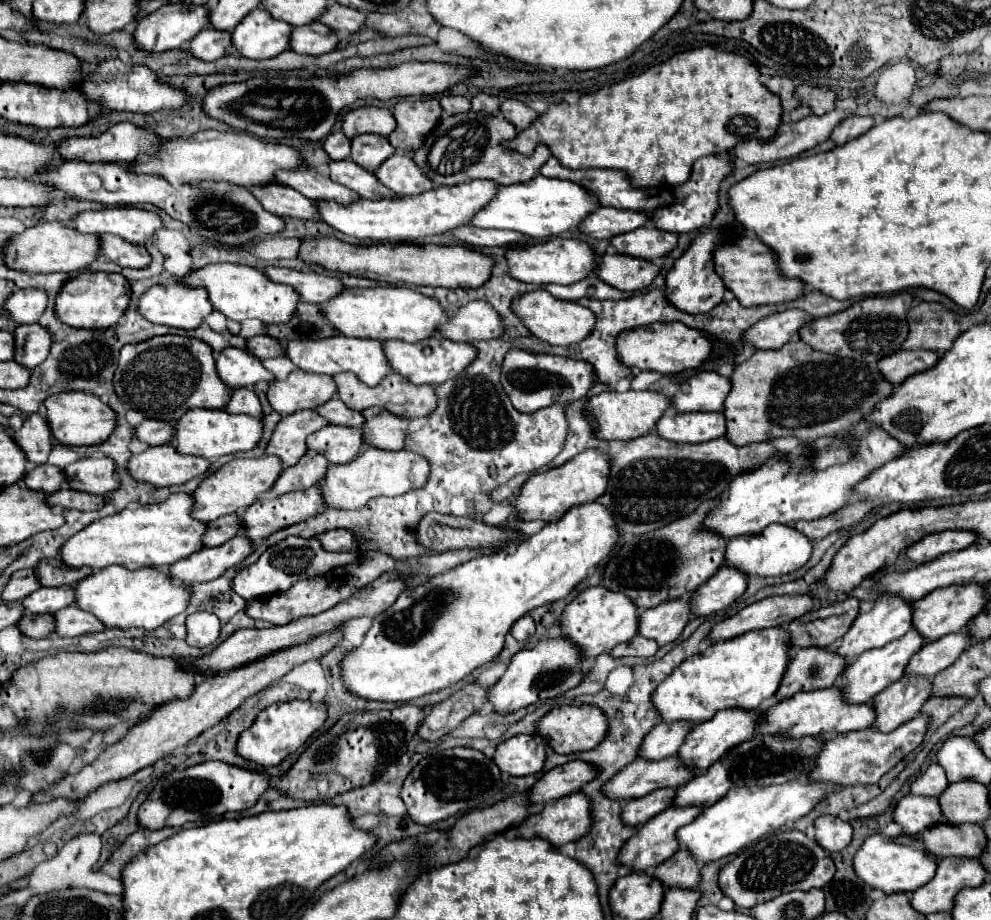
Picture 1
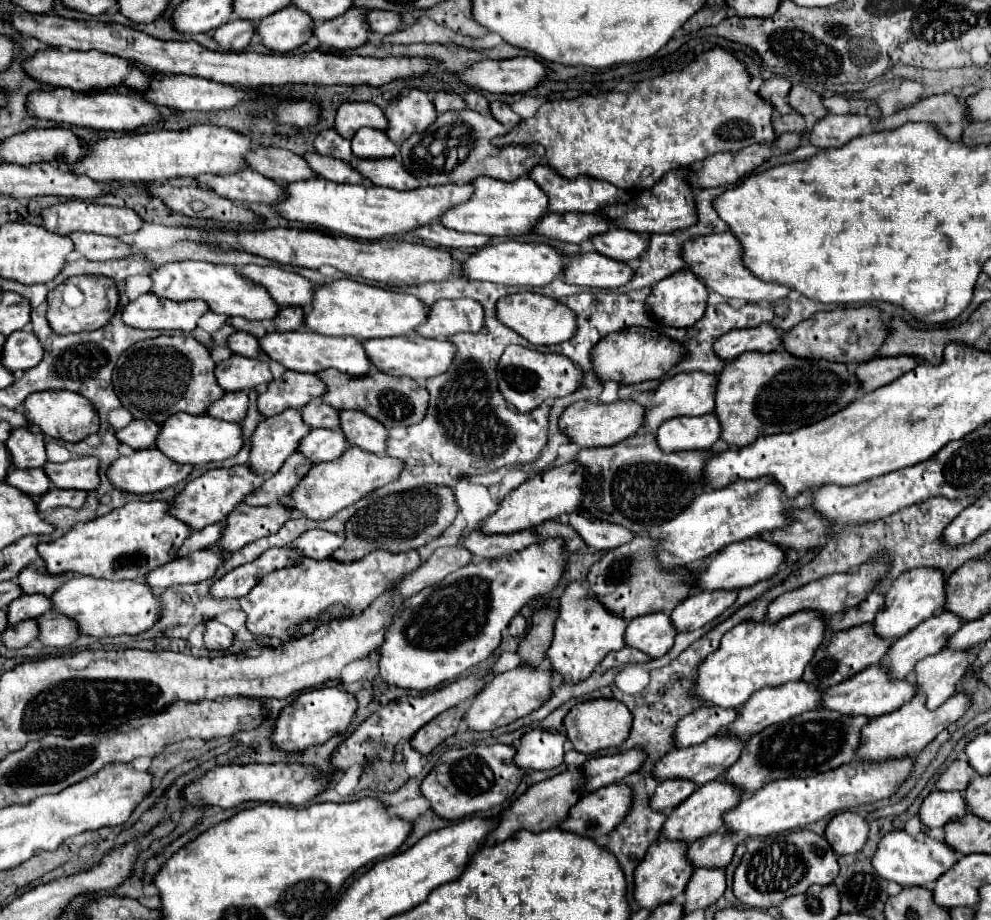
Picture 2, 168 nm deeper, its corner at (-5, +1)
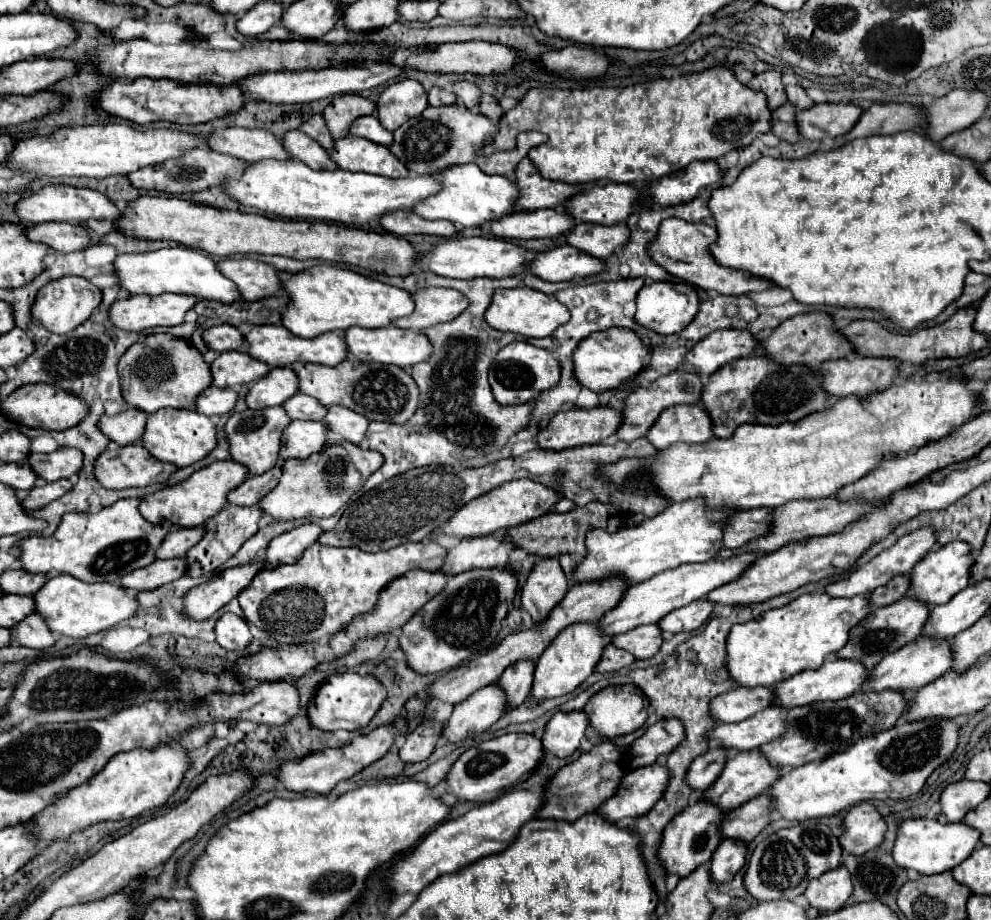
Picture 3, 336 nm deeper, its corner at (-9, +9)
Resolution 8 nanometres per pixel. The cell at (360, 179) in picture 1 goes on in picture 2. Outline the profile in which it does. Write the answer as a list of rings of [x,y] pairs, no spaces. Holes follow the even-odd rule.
[[[307,151],[303,159],[309,163],[309,167],[323,179],[329,179],[333,183],[363,183],[363,185],[373,185],[369,179],[359,175],[349,163],[343,163],[335,157],[325,157],[319,155],[317,151]]]

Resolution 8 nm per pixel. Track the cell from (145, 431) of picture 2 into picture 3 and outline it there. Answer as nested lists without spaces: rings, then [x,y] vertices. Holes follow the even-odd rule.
[[[129,409],[117,417],[103,417],[99,421],[99,429],[119,445],[133,445],[141,441],[145,433],[147,413],[139,409]]]

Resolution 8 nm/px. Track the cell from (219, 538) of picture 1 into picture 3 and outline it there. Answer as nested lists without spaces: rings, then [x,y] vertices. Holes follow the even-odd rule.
[[[201,527],[171,529],[169,535],[165,537],[165,541],[161,543],[161,549],[157,551],[157,559],[173,559],[173,557],[187,555],[187,551],[197,541],[201,541],[203,535],[205,535],[205,529],[201,529]]]

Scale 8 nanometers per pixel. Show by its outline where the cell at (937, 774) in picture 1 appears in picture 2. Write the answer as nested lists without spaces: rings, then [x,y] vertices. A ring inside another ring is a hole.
[[[955,761],[937,781],[939,791],[965,791],[969,781],[975,777],[975,769],[967,761]]]

